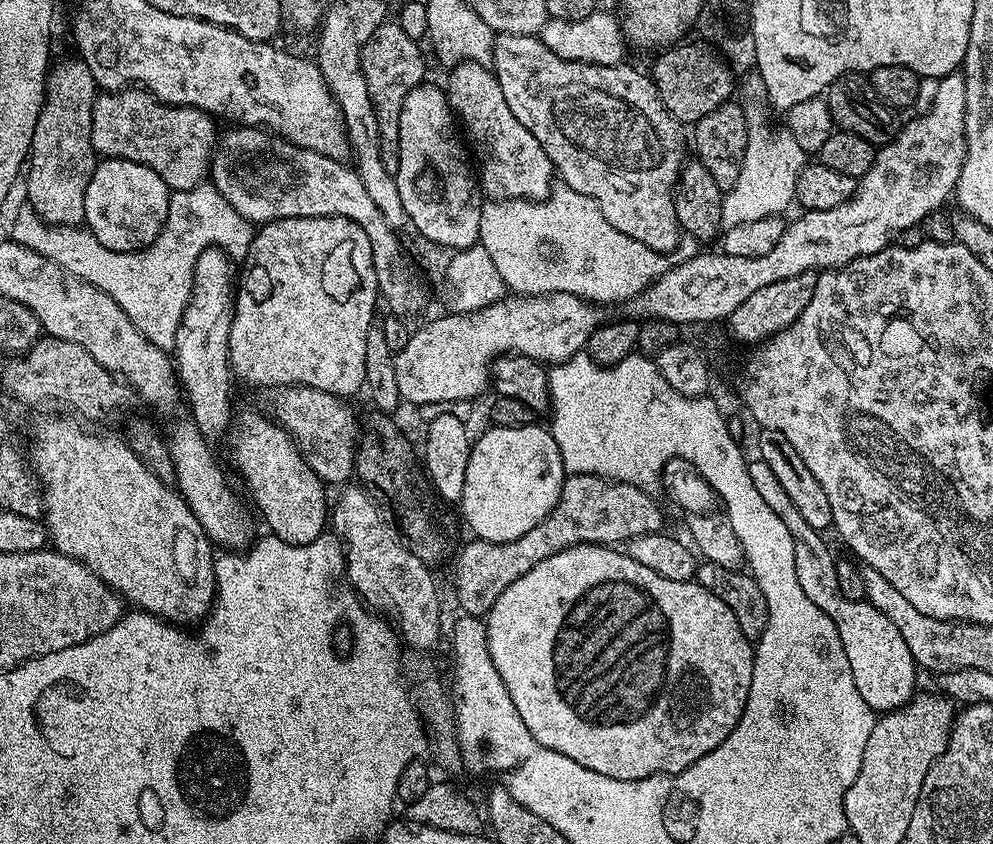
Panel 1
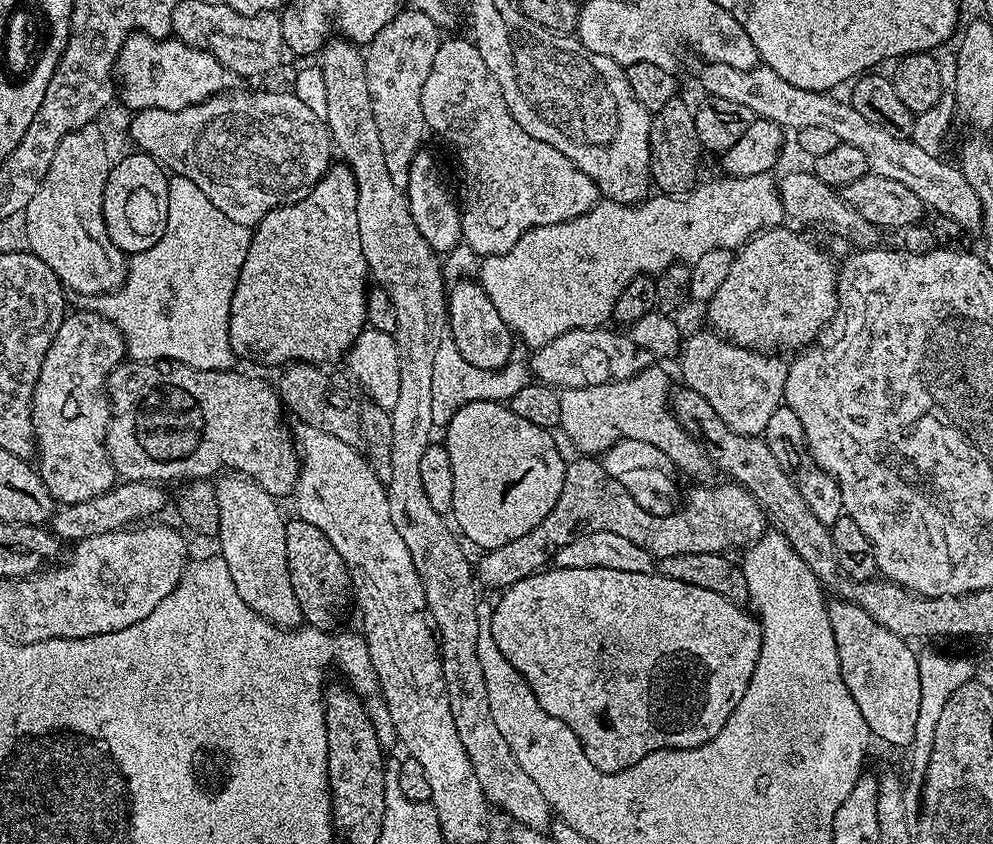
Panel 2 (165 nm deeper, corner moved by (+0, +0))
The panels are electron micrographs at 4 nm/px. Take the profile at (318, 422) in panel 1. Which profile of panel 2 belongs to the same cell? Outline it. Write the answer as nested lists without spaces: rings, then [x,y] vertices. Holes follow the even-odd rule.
[[[170,360],[125,362],[108,376],[112,422],[108,425],[108,453],[125,481],[190,481],[212,478],[225,470],[255,481],[271,496],[291,497],[300,482],[301,457],[291,431],[280,421],[280,393],[270,383],[237,370],[198,370]]]

